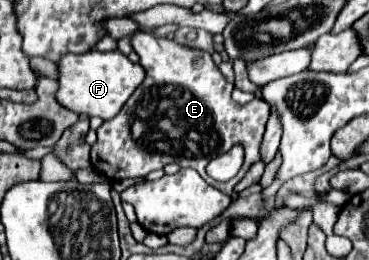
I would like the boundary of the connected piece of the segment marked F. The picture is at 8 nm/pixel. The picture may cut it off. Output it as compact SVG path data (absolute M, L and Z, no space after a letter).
M89 50L85 54L65 54L57 62L59 70L59 90L55 94L57 102L67 110L77 114L85 114L89 118L99 116L101 120L115 118L133 90L145 80L145 72L139 64L133 64L119 50L113 52L97 52Z

